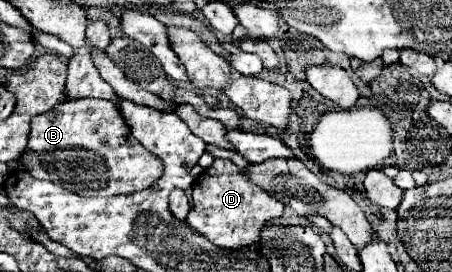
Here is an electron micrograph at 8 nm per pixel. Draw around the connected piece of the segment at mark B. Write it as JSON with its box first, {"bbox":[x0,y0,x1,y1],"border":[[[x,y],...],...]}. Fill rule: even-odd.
{"bbox":[23,99,163,197],"border":[[[73,99],[55,105],[43,115],[33,117],[29,147],[23,153],[23,163],[29,165],[29,173],[35,179],[53,181],[81,197],[99,197],[99,195],[127,195],[149,189],[163,175],[163,161],[149,153],[135,137],[121,117],[117,105],[105,99]]]}

